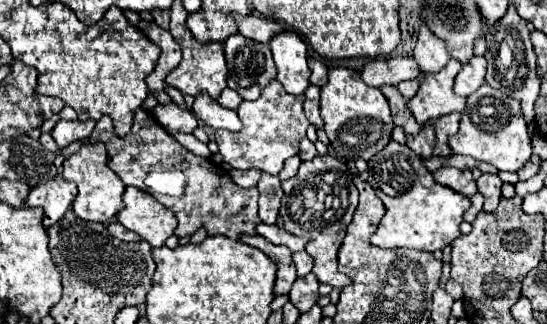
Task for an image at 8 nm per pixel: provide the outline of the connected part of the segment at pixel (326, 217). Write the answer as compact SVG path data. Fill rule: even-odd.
M317 154L315 158L303 162L293 178L283 182L283 190L285 196L279 210L277 226L295 236L309 238L305 250L315 258L313 274L319 278L319 282L337 288L351 284L351 280L337 268L337 250L345 238L345 230L357 208L357 188L353 184L351 170L331 154Z

